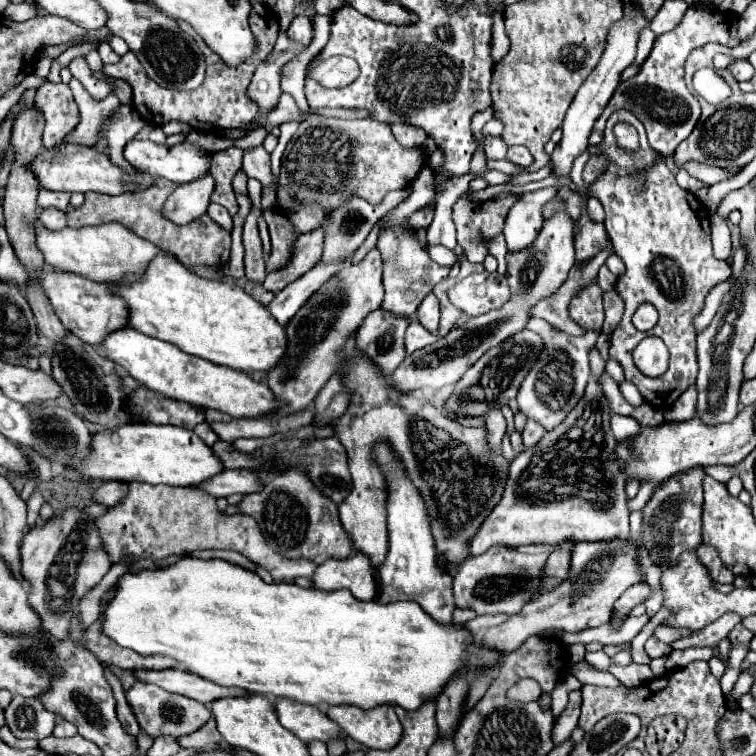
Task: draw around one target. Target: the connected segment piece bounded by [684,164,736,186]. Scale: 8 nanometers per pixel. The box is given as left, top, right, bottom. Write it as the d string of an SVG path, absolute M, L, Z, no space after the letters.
M688 164L688 166L684 166L684 170L688 170L690 176L698 178L700 182L704 182L708 186L722 182L722 180L730 180L736 176L736 172L728 172L726 168L710 168L706 164Z

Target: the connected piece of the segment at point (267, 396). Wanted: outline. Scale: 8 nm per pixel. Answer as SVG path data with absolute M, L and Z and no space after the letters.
M120 328L110 332L100 344L106 350L106 358L122 366L136 382L154 390L166 398L182 400L202 408L214 408L234 418L244 416L262 416L280 408L280 402L274 398L270 388L264 382L254 382L246 372L236 372L218 364L208 364L196 356L180 352L174 344L144 336L132 328Z

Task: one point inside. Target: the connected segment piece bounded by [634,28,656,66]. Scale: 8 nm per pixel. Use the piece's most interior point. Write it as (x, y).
(646, 39)

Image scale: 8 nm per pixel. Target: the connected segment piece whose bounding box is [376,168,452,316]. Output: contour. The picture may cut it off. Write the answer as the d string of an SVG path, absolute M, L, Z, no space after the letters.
M422 168L420 174L414 178L414 192L410 196L410 200L406 200L404 204L400 204L384 222L386 232L380 232L378 244L376 248L382 252L382 260L384 260L384 290L386 290L386 298L382 302L382 308L386 312L392 314L404 314L404 316L412 316L416 312L416 308L420 306L420 302L424 300L426 294L432 292L432 288L444 280L452 266L440 266L436 264L430 256L428 250L416 240L414 234L406 232L404 220L416 212L418 208L430 204L434 200L434 176L432 170Z

